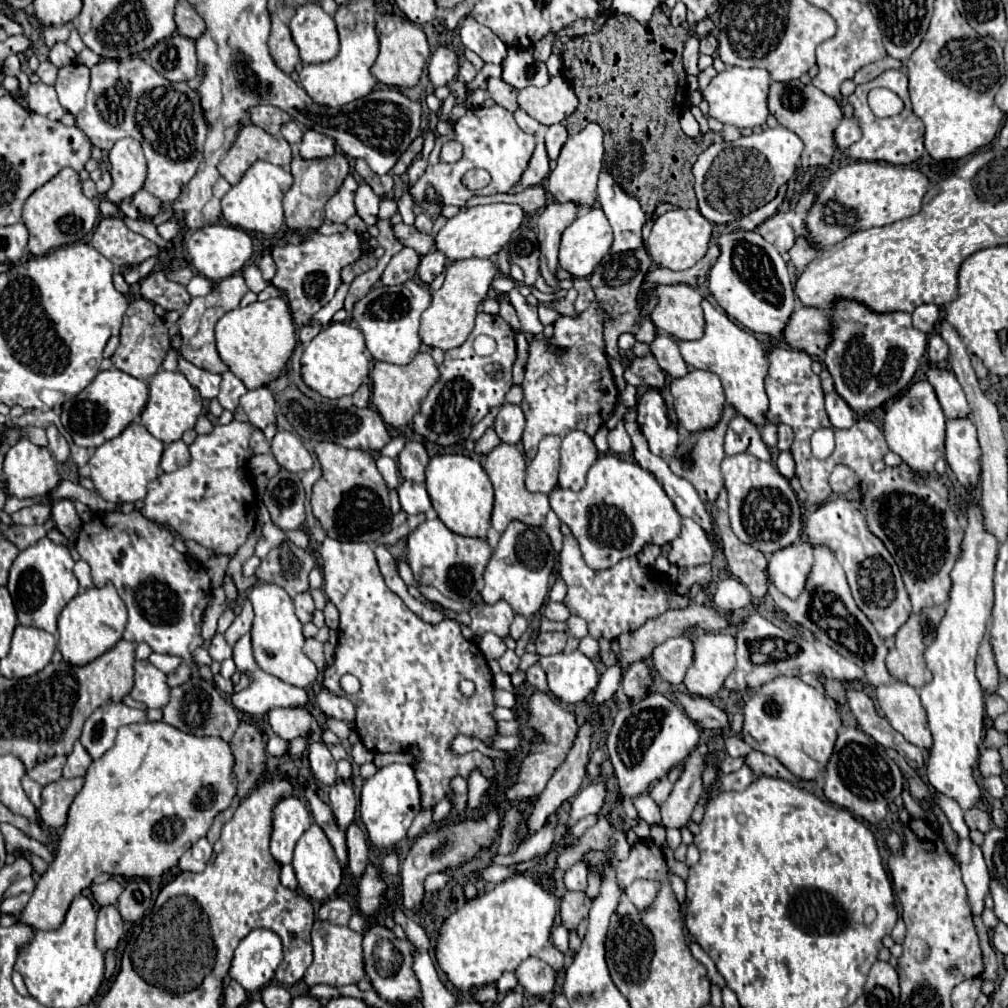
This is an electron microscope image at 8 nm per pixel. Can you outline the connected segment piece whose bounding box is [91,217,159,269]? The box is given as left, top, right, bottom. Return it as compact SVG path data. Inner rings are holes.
M107 217L103 219L93 233L93 247L105 255L117 269L127 265L139 265L141 259L149 255L157 255L159 247L145 239L139 233L133 233L121 217ZM151 251L151 253L141 253Z

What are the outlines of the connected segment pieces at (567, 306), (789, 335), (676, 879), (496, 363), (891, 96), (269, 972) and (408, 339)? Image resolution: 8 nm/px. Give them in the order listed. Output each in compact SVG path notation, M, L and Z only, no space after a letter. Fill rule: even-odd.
M569 289L565 299L559 301L559 303L547 303L551 309L557 309L561 315L575 315L575 307L573 307L573 301L577 299L577 291L575 289Z
M797 307L785 327L785 343L813 357L825 353L831 343L831 317L813 307Z
M669 871L669 875L671 875L671 887L675 891L675 897L679 905L683 905L685 903L685 881L679 875L673 875L673 871Z
M479 313L473 333L467 341L451 351L445 351L445 361L439 365L439 381L431 387L427 399L421 405L421 413L413 419L415 433L437 445L453 445L465 439L473 425L477 425L491 407L503 403L505 393L511 387L511 365L515 361L515 331L501 315ZM483 333L497 341L497 349L489 357L479 357L473 349L475 337Z
M872 89L868 93L868 104L878 118L893 117L903 111L903 101L889 89Z
M255 929L235 949L229 977L245 991L257 991L273 979L281 959L281 939L269 929Z
M407 281L395 287L387 287L379 283L353 305L351 319L363 331L367 349L375 361L407 365L421 347L419 321L421 321L421 313L429 307L429 303L431 303L429 291L425 291L415 281Z

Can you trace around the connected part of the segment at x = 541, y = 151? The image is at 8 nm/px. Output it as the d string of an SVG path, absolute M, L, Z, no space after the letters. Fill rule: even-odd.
M539 139L537 141L537 147L535 147L535 153L533 153L533 157L529 161L527 171L523 173L519 185L511 193L519 193L519 191L523 191L523 189L527 189L531 185L537 185L547 175L549 175L549 157L547 157L547 151L545 151L545 141Z

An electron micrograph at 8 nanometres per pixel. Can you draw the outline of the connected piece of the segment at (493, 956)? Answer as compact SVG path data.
M515 873L481 897L467 901L443 921L435 945L437 963L449 983L461 993L495 983L503 971L515 971L515 967L531 955L549 961L561 971L563 961L553 961L553 951L549 951L553 919L555 897L549 895L535 877Z

